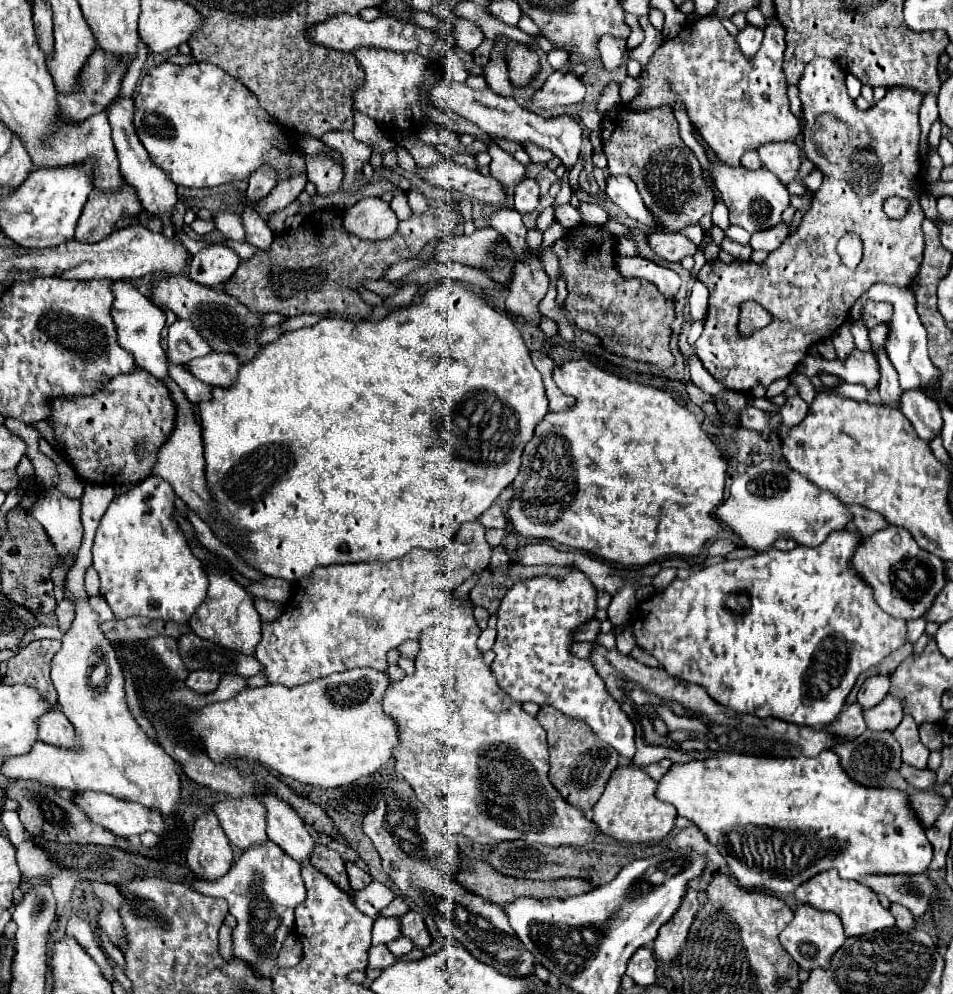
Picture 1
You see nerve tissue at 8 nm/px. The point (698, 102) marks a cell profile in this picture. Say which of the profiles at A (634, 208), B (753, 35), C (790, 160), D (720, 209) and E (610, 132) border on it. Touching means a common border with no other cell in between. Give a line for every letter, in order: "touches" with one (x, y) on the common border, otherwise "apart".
A: apart
B: touches (742, 50)
C: touches (775, 141)
D: apart
E: touches (649, 108)

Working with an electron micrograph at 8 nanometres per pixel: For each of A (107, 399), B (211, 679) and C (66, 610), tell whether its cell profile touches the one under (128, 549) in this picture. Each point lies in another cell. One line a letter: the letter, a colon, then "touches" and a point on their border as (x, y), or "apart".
A: touches (142, 480)
B: apart
C: apart

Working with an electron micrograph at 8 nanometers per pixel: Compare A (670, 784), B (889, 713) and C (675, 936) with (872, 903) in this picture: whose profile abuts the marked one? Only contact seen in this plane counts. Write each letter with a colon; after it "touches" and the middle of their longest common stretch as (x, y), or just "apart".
A: touches (822, 872)
B: apart
C: apart

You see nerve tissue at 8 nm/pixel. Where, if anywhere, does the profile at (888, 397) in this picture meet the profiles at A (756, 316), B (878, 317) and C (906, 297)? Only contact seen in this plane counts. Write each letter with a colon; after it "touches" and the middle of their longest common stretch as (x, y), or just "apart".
A: apart
B: apart
C: touches (894, 369)

